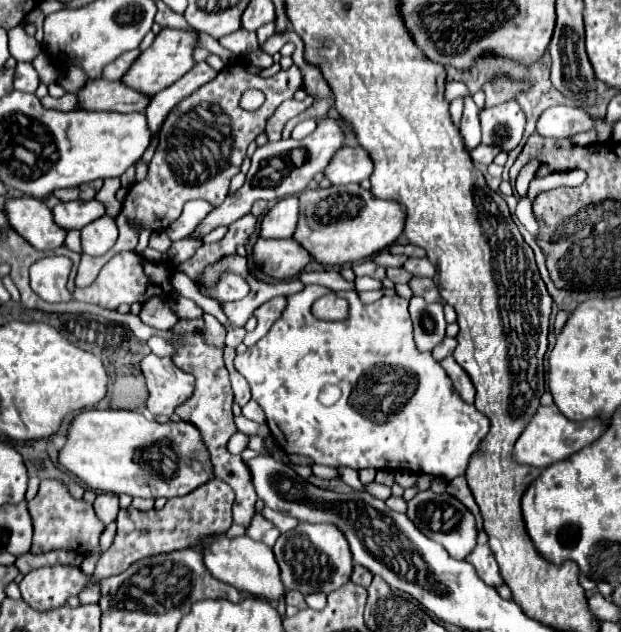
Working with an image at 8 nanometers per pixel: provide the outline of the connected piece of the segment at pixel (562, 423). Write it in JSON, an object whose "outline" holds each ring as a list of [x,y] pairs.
{"outline":[[[554,404],[540,406],[514,444],[514,460],[516,464],[548,468],[554,462],[570,458],[572,454],[594,442],[602,432],[604,432],[602,422],[568,422],[568,418],[564,418]]]}

